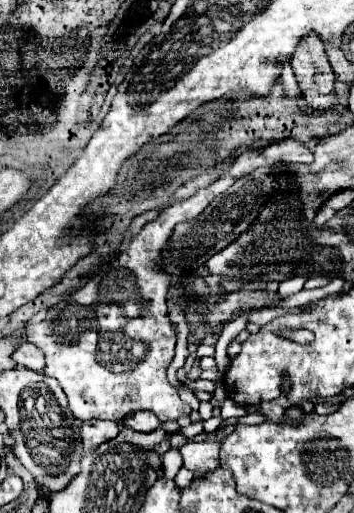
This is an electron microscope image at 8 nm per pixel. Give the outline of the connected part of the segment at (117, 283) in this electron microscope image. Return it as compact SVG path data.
M297 139L269 143L263 151L243 153L215 183L197 191L191 199L163 209L155 221L145 223L141 233L125 251L105 263L83 287L53 305L45 321L27 323L27 339L45 355L43 375L59 381L75 419L111 419L119 423L131 411L145 409L153 411L161 421L177 421L191 413L191 407L181 401L177 389L165 375L173 359L177 335L165 305L169 275L161 267L163 249L167 247L177 223L197 217L239 177L249 175L261 165L273 165L279 161L309 165L313 161L313 153Z

